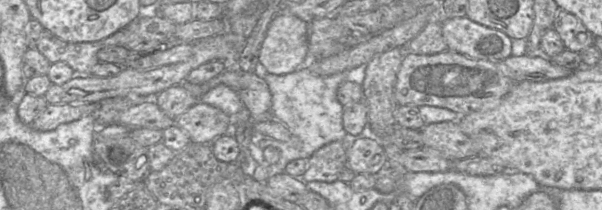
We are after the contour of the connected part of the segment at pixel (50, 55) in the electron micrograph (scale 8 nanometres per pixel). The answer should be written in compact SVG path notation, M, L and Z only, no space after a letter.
M125 29L97 42L68 43L43 31L37 50L51 63L65 62L76 75L90 75L99 62L97 53L110 46L124 46Z

